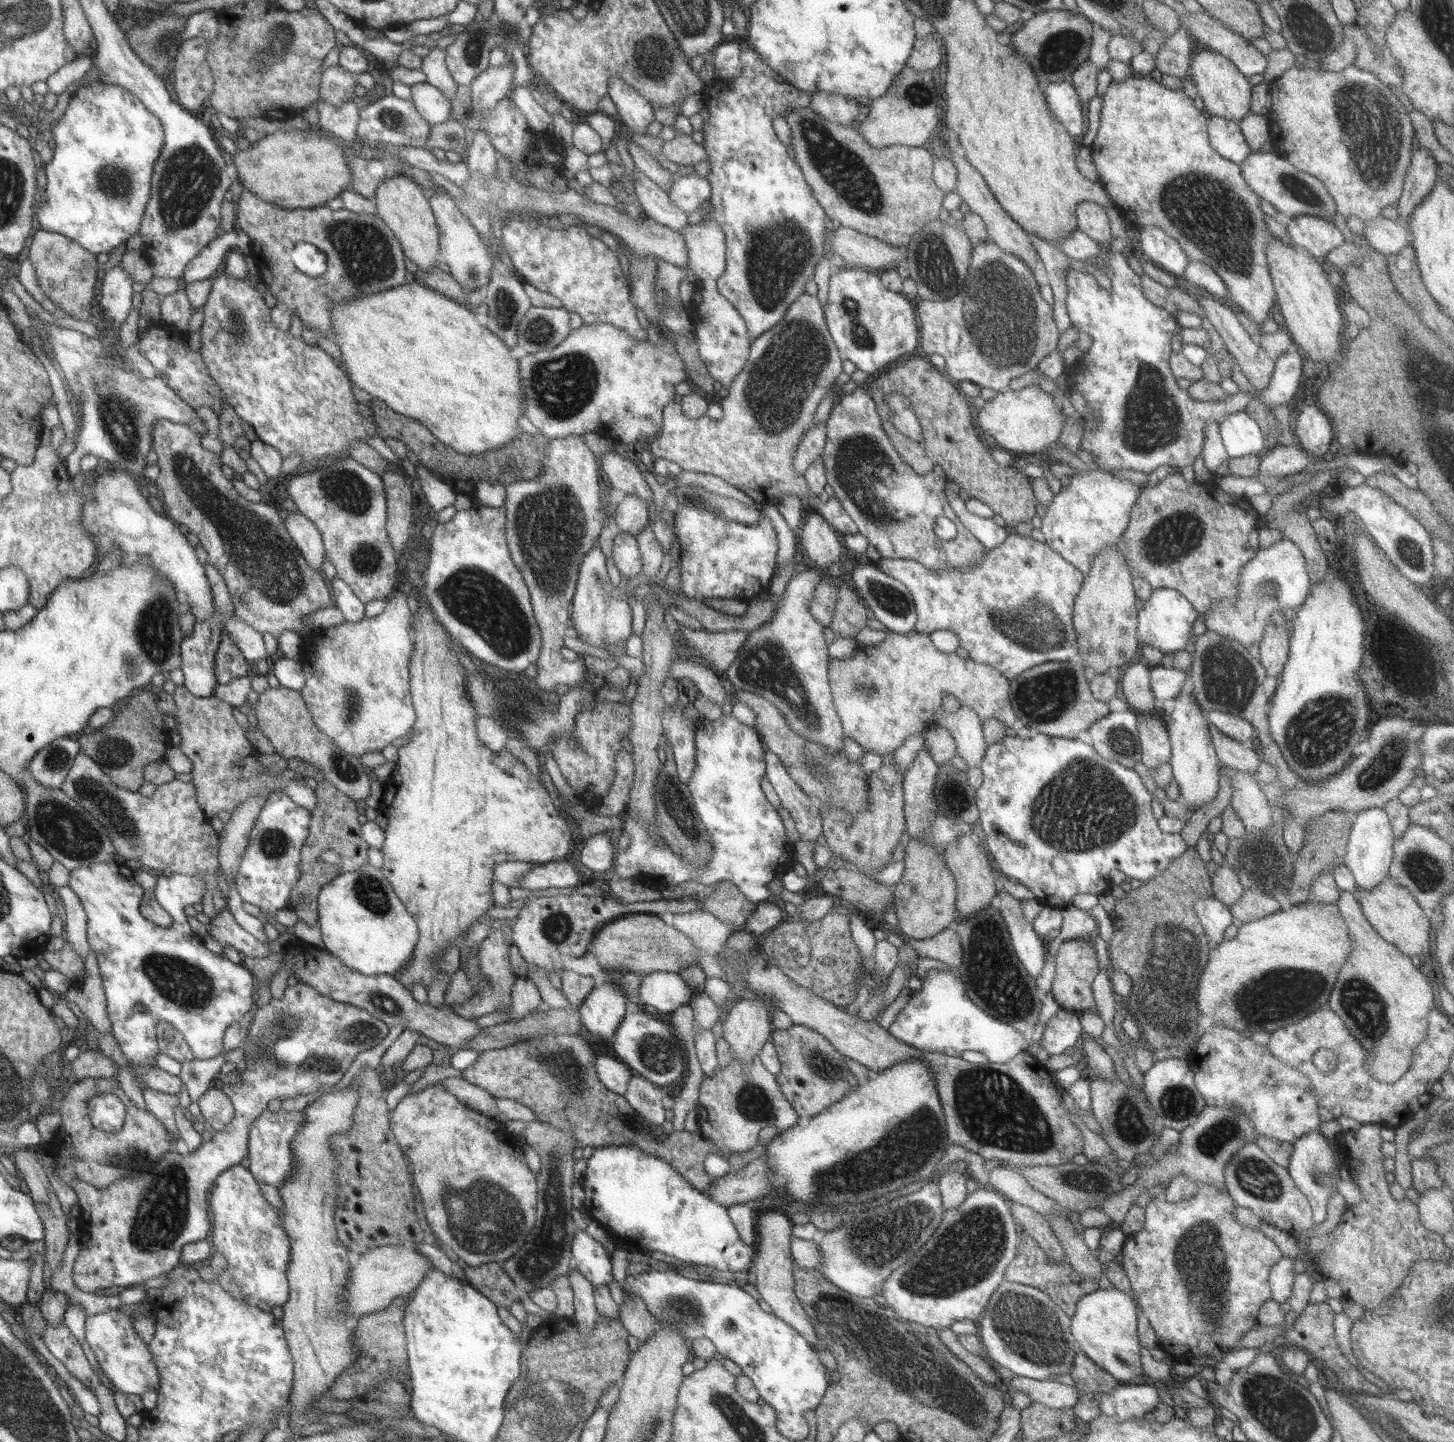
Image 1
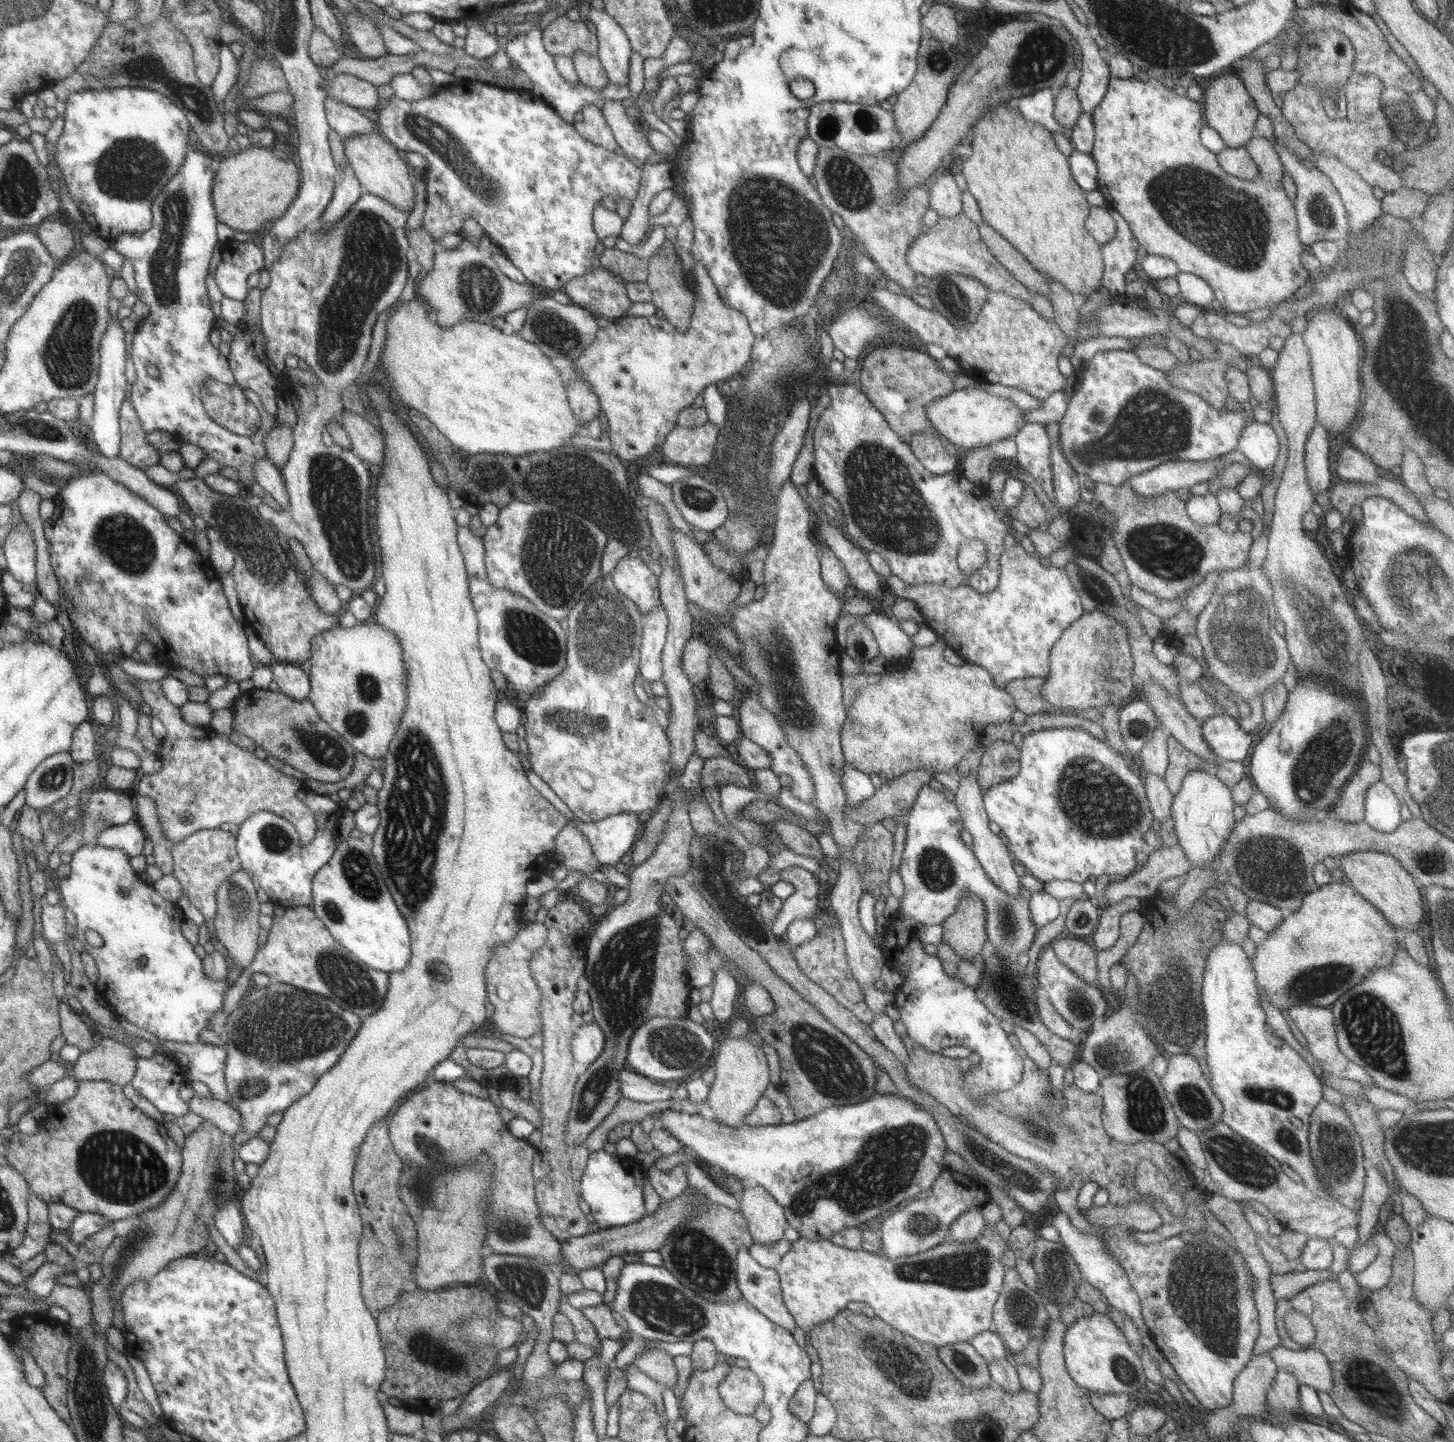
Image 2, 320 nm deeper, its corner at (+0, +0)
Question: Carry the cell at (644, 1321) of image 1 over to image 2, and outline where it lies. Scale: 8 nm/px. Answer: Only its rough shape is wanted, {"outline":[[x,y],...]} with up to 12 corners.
{"outline":[[647,1346],[633,1363],[662,1386],[679,1381],[674,1357]]}

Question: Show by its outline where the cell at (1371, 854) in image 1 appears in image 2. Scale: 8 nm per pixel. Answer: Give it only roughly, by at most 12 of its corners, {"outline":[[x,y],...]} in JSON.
{"outline":[[1380,780],[1366,791],[1364,822],[1390,834],[1402,824],[1396,793]]}

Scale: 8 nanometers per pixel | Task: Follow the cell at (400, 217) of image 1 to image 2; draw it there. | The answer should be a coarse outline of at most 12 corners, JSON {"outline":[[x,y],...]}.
{"outline":[[378,130],[342,139],[364,192],[410,214],[410,166]]}

